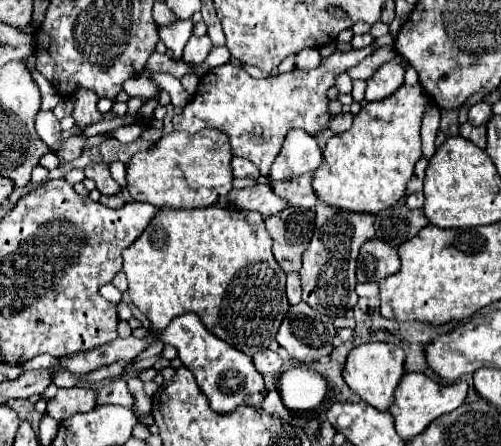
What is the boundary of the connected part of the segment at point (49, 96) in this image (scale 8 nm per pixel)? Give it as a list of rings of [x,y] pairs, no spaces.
[[[31,69],[31,73],[33,73],[33,77],[35,77],[35,81],[37,81],[39,89],[41,89],[41,99],[43,99],[41,109],[53,111],[53,109],[55,109],[55,105],[59,103],[59,99],[61,99],[61,93],[59,93],[59,91],[53,87],[53,83],[49,83],[49,81],[39,73],[39,71]]]

